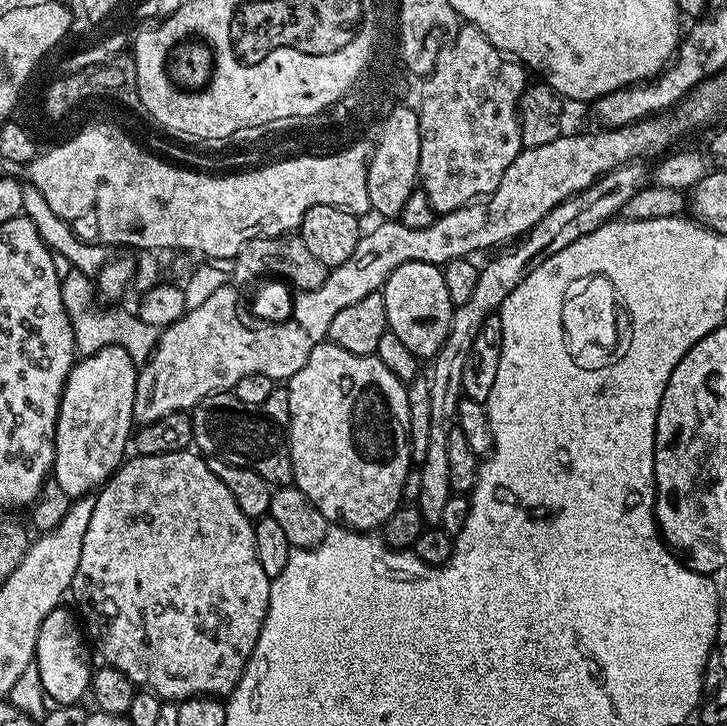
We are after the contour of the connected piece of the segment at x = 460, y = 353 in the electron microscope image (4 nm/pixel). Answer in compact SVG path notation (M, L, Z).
M640 162L624 164L621 168L607 172L605 176L595 180L586 190L582 190L578 194L566 198L566 202L554 206L554 210L550 210L550 214L546 214L546 218L538 221L519 240L515 241L511 246L497 251L493 255L497 256L488 265L483 265L480 268L478 283L474 285L474 294L472 297L466 302L455 305L452 321L450 322L450 334L446 334L446 342L442 346L442 350L438 350L438 354L431 357L430 360L430 364L432 364L432 372L430 371L430 375L428 376L428 385L430 386L430 443L426 450L426 458L419 461L418 464L418 470L422 474L422 487L418 498L414 502L416 507L420 509L425 525L439 525L444 507L446 507L446 502L450 502L450 498L454 494L450 486L450 470L448 469L446 455L448 453L448 439L450 438L450 430L454 430L457 427L456 417L460 415L460 401L464 391L464 387L462 386L462 369L466 366L466 357L470 355L470 346L474 346L474 338L478 338L478 330L484 325L486 318L499 313L500 308L506 302L506 298L510 298L510 294L514 294L514 290L518 290L520 283L539 264L547 265L551 257L554 254L558 254L558 250L566 250L566 246L578 242L578 238L582 238L586 234L598 230L603 224L609 223L620 212L622 206L626 206L626 202L630 202L630 198L634 198L634 194L638 194L638 190L645 187L646 168L644 172L644 166Z

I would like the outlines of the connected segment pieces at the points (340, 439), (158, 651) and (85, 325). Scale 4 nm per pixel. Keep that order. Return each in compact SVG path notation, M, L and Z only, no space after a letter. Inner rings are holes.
M325 342L314 346L314 350L310 350L310 358L306 362L306 366L302 366L302 370L298 370L298 374L294 374L287 380L286 388L288 388L286 431L288 453L292 455L292 484L298 490L302 490L302 494L306 494L306 498L310 498L310 502L314 502L314 506L318 506L318 510L322 510L324 517L333 525L351 528L358 532L372 532L379 529L390 518L390 514L394 514L394 510L400 507L402 486L406 482L406 474L414 464L408 437L410 406L408 405L408 390L405 381L390 374L390 370L386 370L386 366L382 366L382 362L374 354L370 356L350 354L350 350L342 350L342 346Z
M185 450L153 456L136 454L133 457L133 460L132 457L125 459L95 493L94 515L90 517L90 527L86 530L86 539L82 542L82 558L78 558L78 570L74 574L70 589L71 599L76 599L75 611L86 629L87 639L94 648L96 643L96 648L104 659L101 661L107 667L122 670L122 674L126 674L126 678L130 678L133 684L147 685L161 701L179 702L189 700L192 696L227 698L232 695L236 684L242 678L246 662L258 642L258 634L264 625L270 602L272 582L258 562L258 550L254 550L253 521L249 520L246 514L242 514L242 510L238 510L238 502L234 502L234 498L230 498L230 490L226 490L226 486L222 486L222 482L214 478L214 470L210 470L203 455Z
M71 267L68 272L61 279L60 289L62 290L62 304L66 308L74 330L77 353L85 357L110 345L118 345L126 349L137 364L142 364L147 360L159 340L160 330L148 322L142 322L137 313L133 311L130 313L120 308L122 306L110 306L107 307L110 308L108 310L96 309L98 298L95 281L77 268Z

